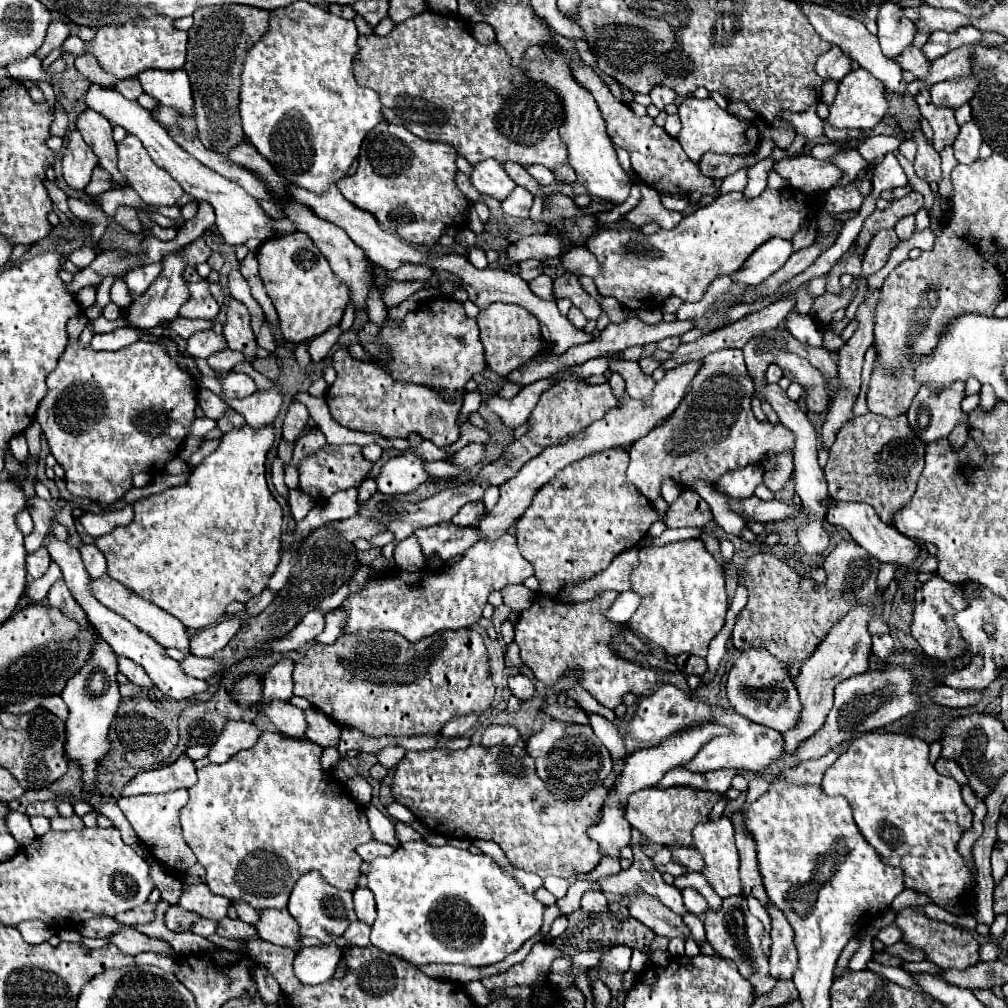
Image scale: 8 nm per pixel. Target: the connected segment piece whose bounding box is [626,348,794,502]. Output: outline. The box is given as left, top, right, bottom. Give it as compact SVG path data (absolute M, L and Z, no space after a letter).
M730 348L708 354L700 372L690 382L680 406L668 418L666 424L650 430L644 438L636 440L630 454L630 466L626 478L640 494L650 502L660 496L660 482L674 478L684 488L696 480L716 482L728 470L756 464L766 458L768 452L780 454L794 448L794 436L784 426L758 422L750 410L754 396L754 384L748 376L742 350Z

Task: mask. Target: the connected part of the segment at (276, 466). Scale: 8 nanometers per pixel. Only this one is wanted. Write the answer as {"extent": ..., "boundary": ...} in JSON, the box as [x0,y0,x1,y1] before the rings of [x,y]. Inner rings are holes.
{"extent":[272,458,288,500],"boundary":[[[276,458],[274,464],[272,464],[272,482],[274,482],[276,492],[278,492],[284,500],[288,500],[288,488],[286,488],[286,484],[284,484],[284,468],[282,468],[282,462],[280,462],[278,458]]]}

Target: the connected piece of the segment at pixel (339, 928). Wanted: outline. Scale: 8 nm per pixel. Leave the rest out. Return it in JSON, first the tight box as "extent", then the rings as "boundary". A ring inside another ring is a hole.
{"extent":[288,872,356,944],"boundary":[[[306,872],[298,878],[290,900],[288,900],[288,912],[300,926],[302,936],[314,936],[322,940],[324,944],[330,942],[330,934],[342,936],[344,930],[352,920],[356,920],[354,906],[352,906],[352,892],[338,890],[330,884],[326,884],[318,872]]]}

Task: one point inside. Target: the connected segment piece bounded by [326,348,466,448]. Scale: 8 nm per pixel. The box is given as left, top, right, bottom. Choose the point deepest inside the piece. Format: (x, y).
(365, 397)

